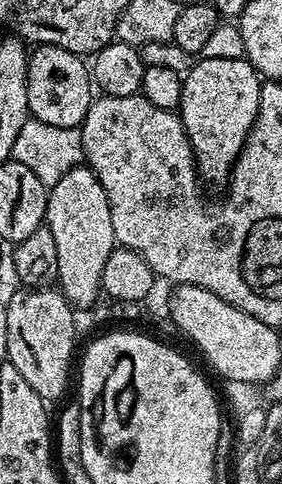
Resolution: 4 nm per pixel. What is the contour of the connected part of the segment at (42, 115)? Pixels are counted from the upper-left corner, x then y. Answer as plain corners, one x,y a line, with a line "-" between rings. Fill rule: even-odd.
46,44
35,46
29,56
28,105
31,116
46,125
79,128
94,100
92,75
87,62
66,49

